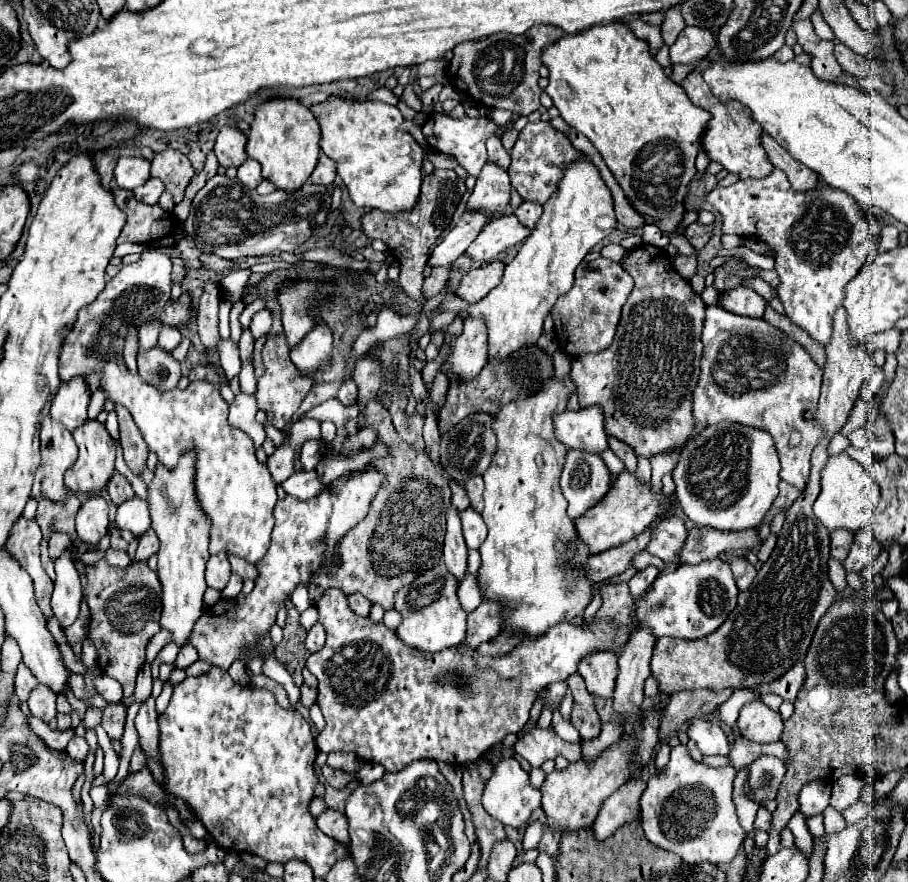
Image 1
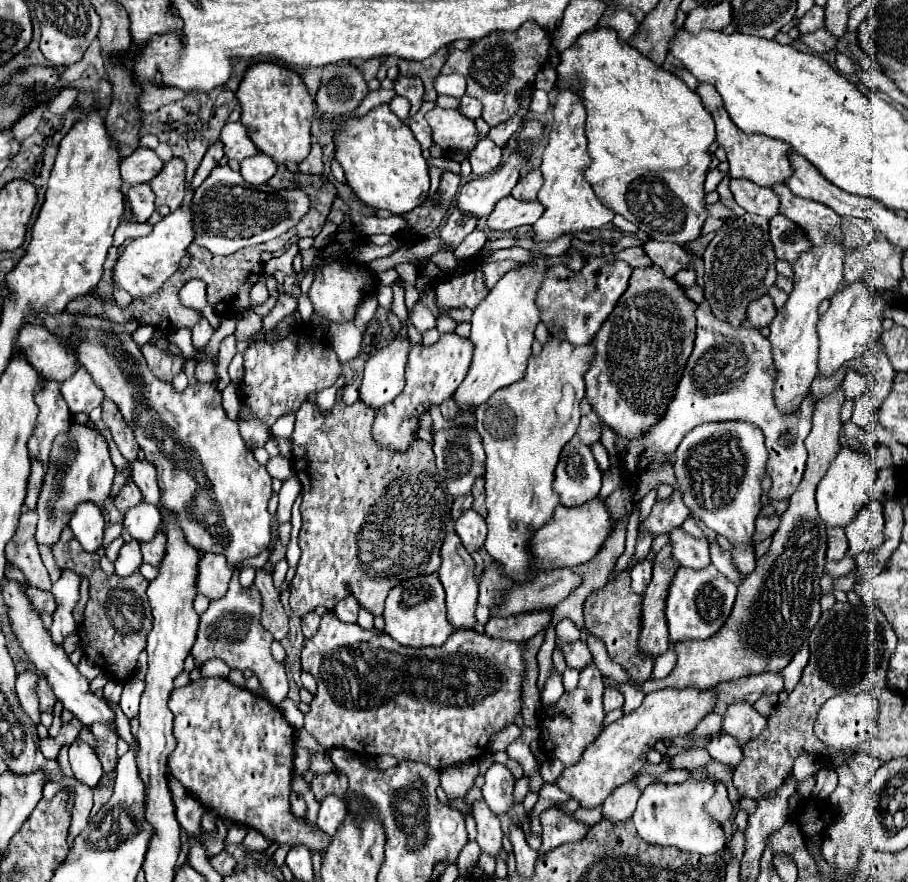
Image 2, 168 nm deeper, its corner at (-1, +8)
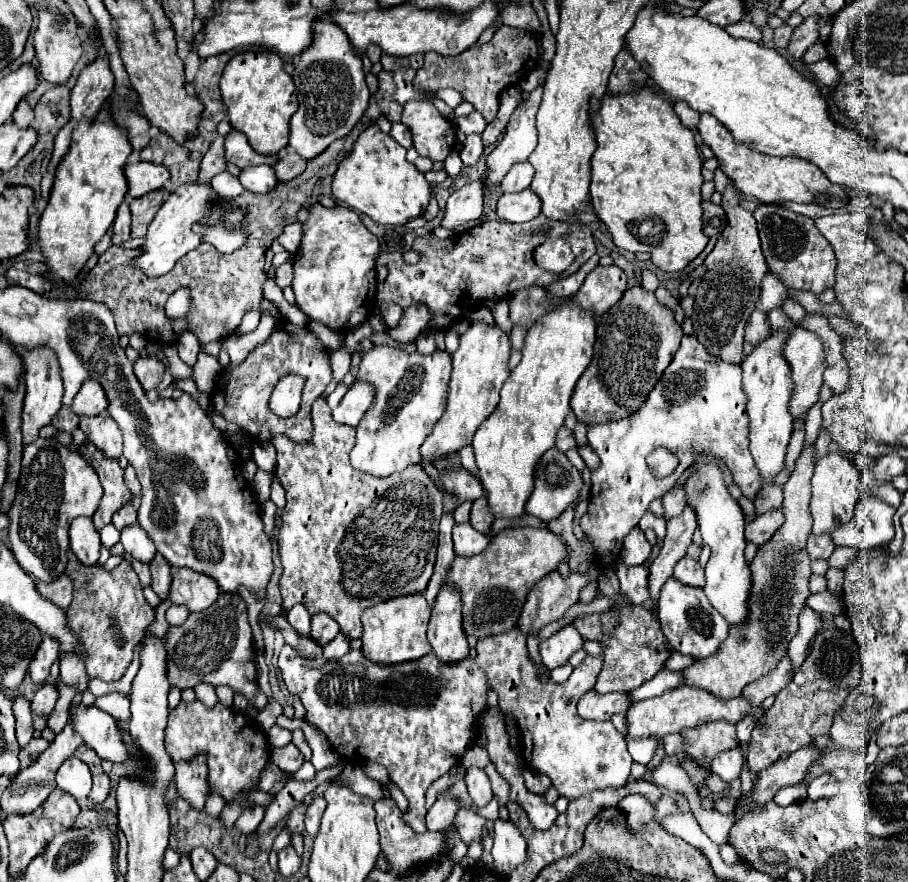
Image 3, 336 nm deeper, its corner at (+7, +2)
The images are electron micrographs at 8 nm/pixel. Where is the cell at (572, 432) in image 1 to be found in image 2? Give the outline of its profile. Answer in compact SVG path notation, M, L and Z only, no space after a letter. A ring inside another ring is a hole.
M590 412L588 416L582 416L576 434L578 434L578 438L580 438L584 444L594 444L594 442L598 442L600 436L602 436L602 424L600 424L598 416L596 416L594 412Z

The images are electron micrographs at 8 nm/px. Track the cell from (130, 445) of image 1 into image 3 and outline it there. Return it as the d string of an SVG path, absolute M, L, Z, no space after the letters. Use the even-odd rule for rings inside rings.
M108 412L98 414L98 416L84 416L80 418L78 426L86 434L88 442L108 452L106 456L116 458L116 460L122 456L122 432Z

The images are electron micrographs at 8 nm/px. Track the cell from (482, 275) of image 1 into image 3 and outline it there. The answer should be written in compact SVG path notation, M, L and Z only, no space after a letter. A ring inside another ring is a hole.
M414 304L410 308L404 310L404 316L400 318L400 324L392 330L388 330L388 334L402 344L414 342L426 328L428 328L428 308L422 304Z

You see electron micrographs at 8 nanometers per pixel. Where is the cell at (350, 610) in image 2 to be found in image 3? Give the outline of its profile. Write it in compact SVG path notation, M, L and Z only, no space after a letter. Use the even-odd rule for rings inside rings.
M314 614L312 616L312 628L310 628L310 638L318 642L320 646L328 644L334 640L338 634L338 624L328 616L328 614Z

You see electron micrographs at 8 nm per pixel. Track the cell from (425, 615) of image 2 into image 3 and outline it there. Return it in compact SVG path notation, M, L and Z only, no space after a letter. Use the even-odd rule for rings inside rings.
M422 594L398 596L388 602L380 602L372 608L366 608L362 616L362 636L360 636L364 656L384 666L402 664L408 660L420 660L432 650L426 640L428 620L430 620L430 608Z

